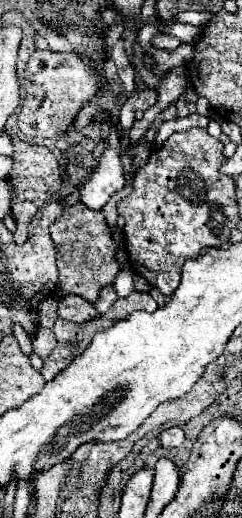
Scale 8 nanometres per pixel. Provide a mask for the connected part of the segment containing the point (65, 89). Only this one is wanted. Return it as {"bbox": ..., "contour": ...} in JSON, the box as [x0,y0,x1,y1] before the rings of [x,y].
{"bbox":[21,52,97,136],"contour":[[[35,52],[27,60],[25,68],[25,100],[21,108],[21,130],[25,136],[63,136],[71,128],[75,114],[89,102],[97,92],[97,80],[89,74],[89,66],[71,52]]]}

